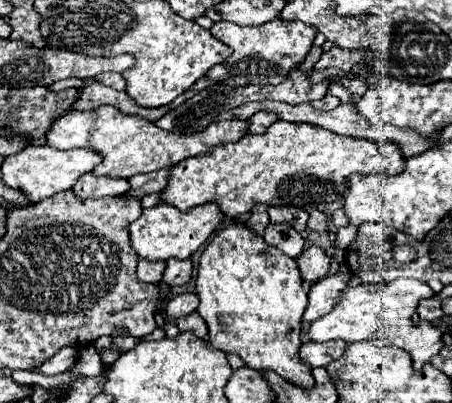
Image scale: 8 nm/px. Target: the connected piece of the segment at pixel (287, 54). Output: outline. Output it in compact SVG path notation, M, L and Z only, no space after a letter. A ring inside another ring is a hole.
M282 18L270 20L262 26L250 26L250 28L246 26L242 28L232 22L216 22L210 28L210 32L220 42L228 44L234 50L234 54L224 64L214 66L206 76L224 84L232 84L232 86L284 82L288 72L304 62L316 36L314 26L308 26L300 20L282 20Z

